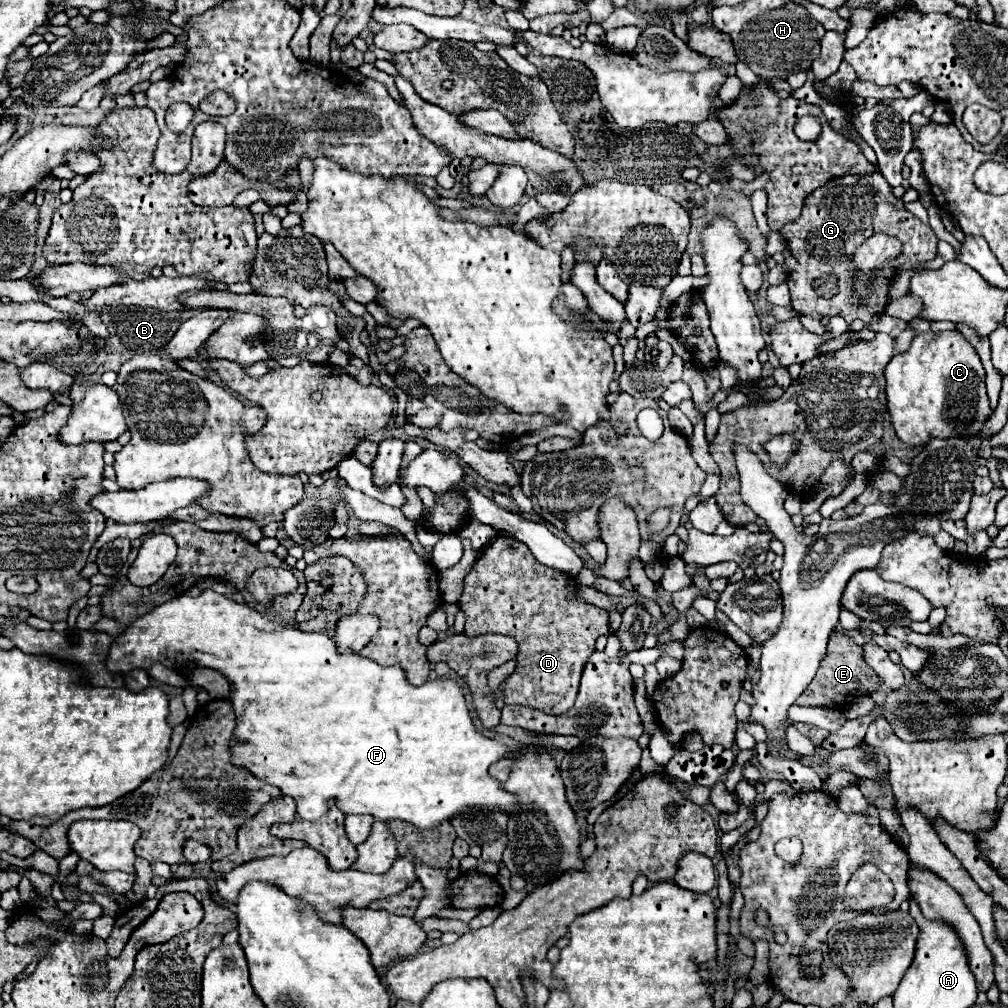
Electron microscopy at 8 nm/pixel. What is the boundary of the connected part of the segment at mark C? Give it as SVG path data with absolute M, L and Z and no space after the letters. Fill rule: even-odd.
M958 331L920 333L906 353L892 357L886 365L886 399L896 437L914 447L934 437L970 439L992 415L980 357Z

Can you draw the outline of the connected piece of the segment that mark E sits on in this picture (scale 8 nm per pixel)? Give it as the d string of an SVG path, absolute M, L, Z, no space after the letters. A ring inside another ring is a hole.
M830 635L828 641L828 651L826 657L812 679L812 683L806 687L806 691L796 699L798 705L806 707L830 707L830 709L840 709L844 711L850 705L850 699L860 697L860 695L870 695L880 689L880 677L874 673L872 667L864 663L862 649L852 643L852 639L844 639L844 635Z

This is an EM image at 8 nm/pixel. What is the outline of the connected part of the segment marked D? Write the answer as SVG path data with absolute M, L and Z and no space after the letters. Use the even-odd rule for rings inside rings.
M498 533L498 537L484 549L484 553L476 559L472 571L466 575L464 593L458 601L458 607L466 615L464 633L470 637L500 633L510 635L518 643L516 669L502 685L506 705L526 705L552 715L566 713L574 705L584 663L588 661L588 655L594 653L596 639L600 635L606 635L610 629L608 613L604 609L572 599L570 593L574 593L574 579L570 575L538 563L528 547L524 547L524 543L502 533Z

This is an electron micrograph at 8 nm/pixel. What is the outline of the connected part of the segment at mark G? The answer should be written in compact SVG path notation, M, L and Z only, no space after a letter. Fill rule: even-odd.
M878 171L866 177L836 177L824 187L812 191L806 197L800 219L786 223L780 233L786 239L786 247L798 261L786 281L792 295L792 307L798 313L814 319L830 319L840 315L848 325L860 319L866 325L862 331L854 333L848 329L850 337L856 341L868 341L876 337L868 325L874 315L884 313L884 309L890 305L892 299L888 297L888 289L896 277L896 271L904 263L932 261L938 255L938 239L932 227L904 209L904 203L892 195L892 189L888 183L884 183L884 177ZM874 233L886 233L900 239L904 243L904 251L900 257L892 259L892 263L886 263L884 271L876 275L876 283L872 283L874 291L868 295L868 303L864 303L866 307L852 307L852 301L848 299L848 295L852 295L852 267L848 267L848 259L852 257L852 251L856 251L856 247L860 247Z

